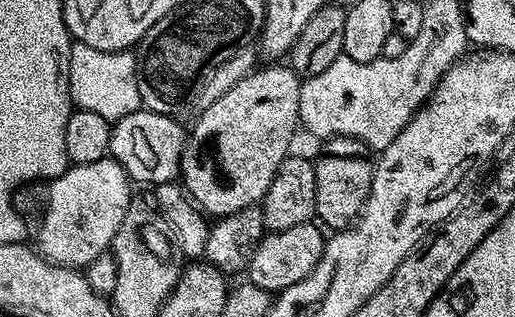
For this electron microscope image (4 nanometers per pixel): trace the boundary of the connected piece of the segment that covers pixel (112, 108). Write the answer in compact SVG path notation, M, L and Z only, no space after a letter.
M81 41L71 44L71 58L66 61L69 92L78 109L99 114L103 119L116 122L127 114L140 111L136 57L124 52L95 50Z

